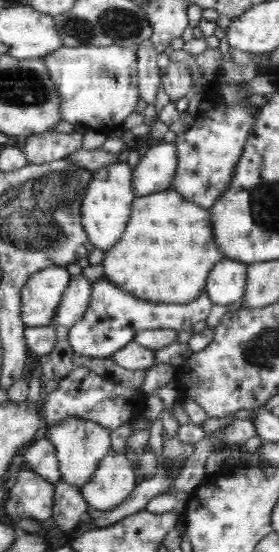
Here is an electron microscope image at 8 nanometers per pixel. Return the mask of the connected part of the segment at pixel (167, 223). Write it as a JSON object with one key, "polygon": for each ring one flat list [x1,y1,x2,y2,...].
{"polygon":[[168,188,133,202,133,213,120,241,107,252,105,278,150,302,187,303,205,292,210,271,226,253,214,234,213,214]]}

